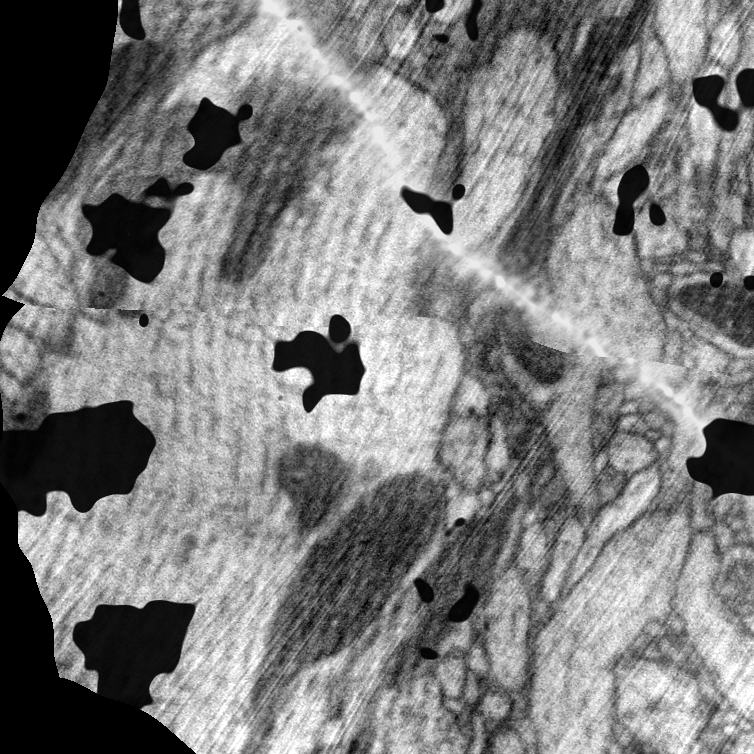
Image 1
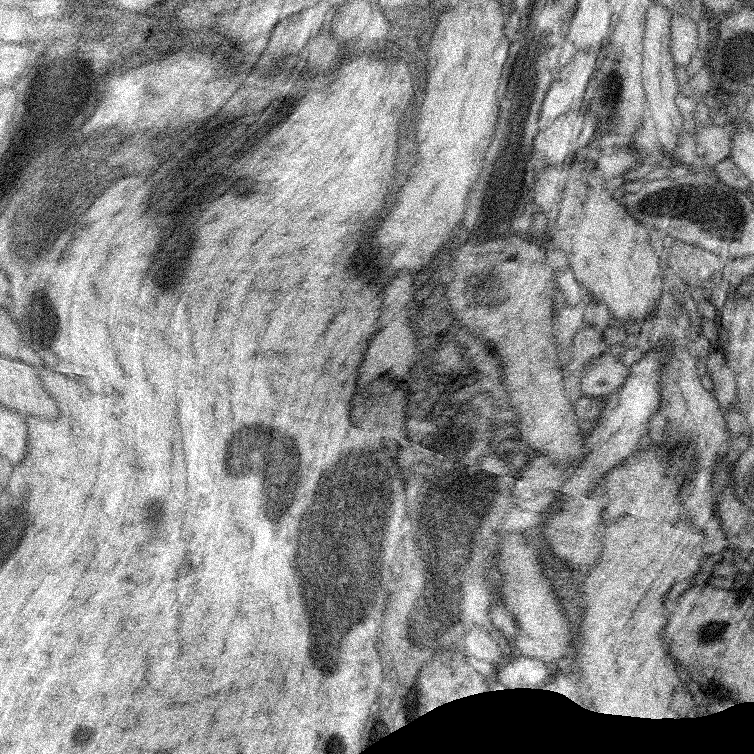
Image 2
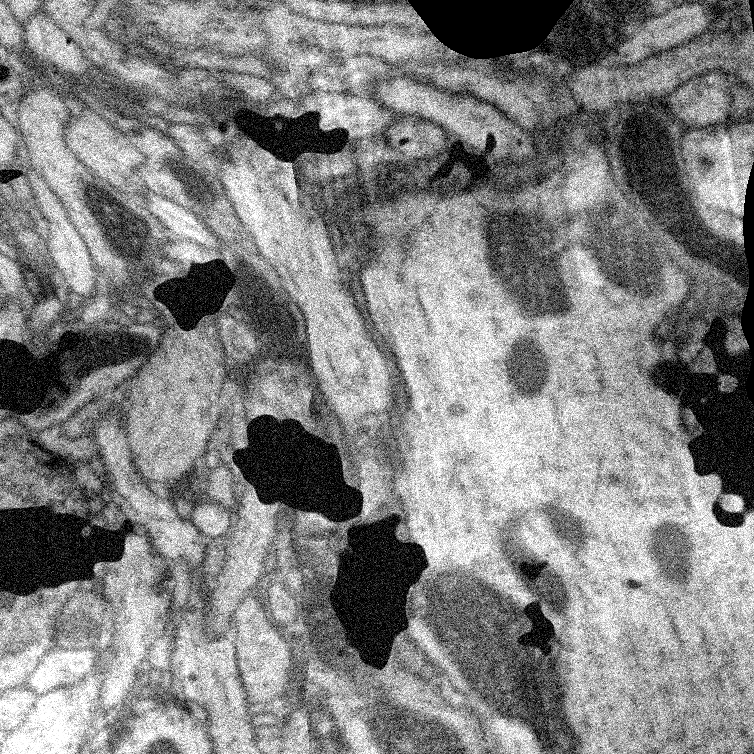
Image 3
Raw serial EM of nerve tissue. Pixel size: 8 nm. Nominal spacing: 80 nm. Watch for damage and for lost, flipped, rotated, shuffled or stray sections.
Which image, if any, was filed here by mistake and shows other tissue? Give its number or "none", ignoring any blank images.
none

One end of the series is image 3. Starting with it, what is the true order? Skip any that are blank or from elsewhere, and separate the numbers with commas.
3, 2, 1

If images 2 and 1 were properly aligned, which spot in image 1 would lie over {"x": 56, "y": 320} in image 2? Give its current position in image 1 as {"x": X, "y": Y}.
{"x": 121, "y": 301}

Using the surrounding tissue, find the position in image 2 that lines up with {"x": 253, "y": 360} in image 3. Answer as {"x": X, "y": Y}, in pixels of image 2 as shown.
{"x": 528, "y": 248}

